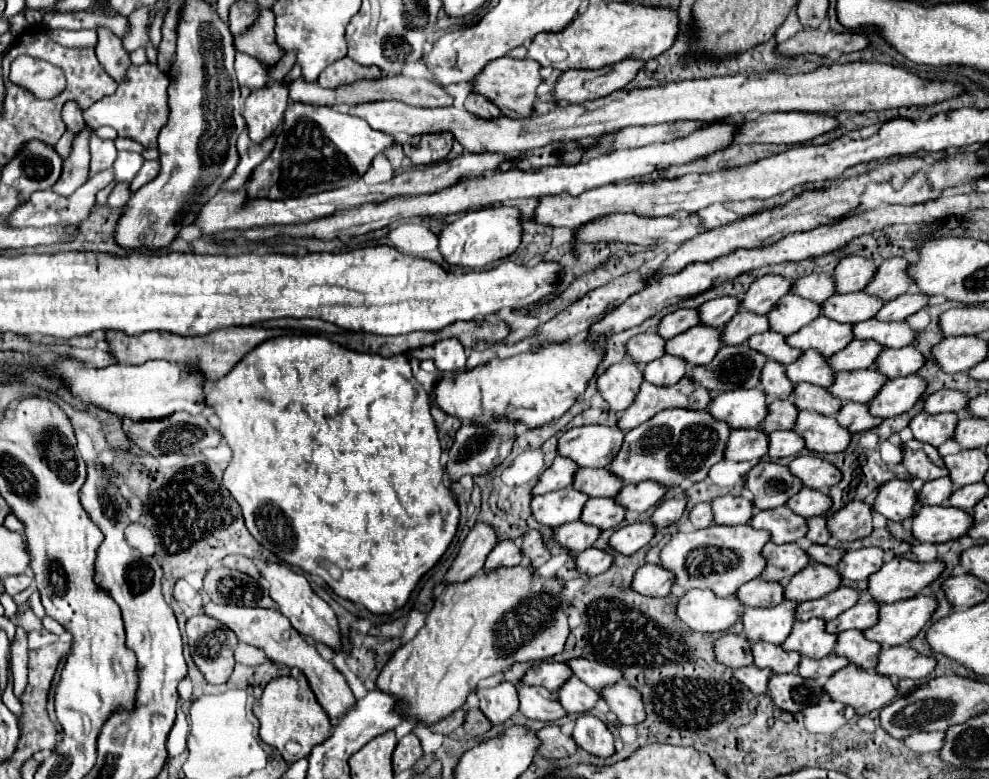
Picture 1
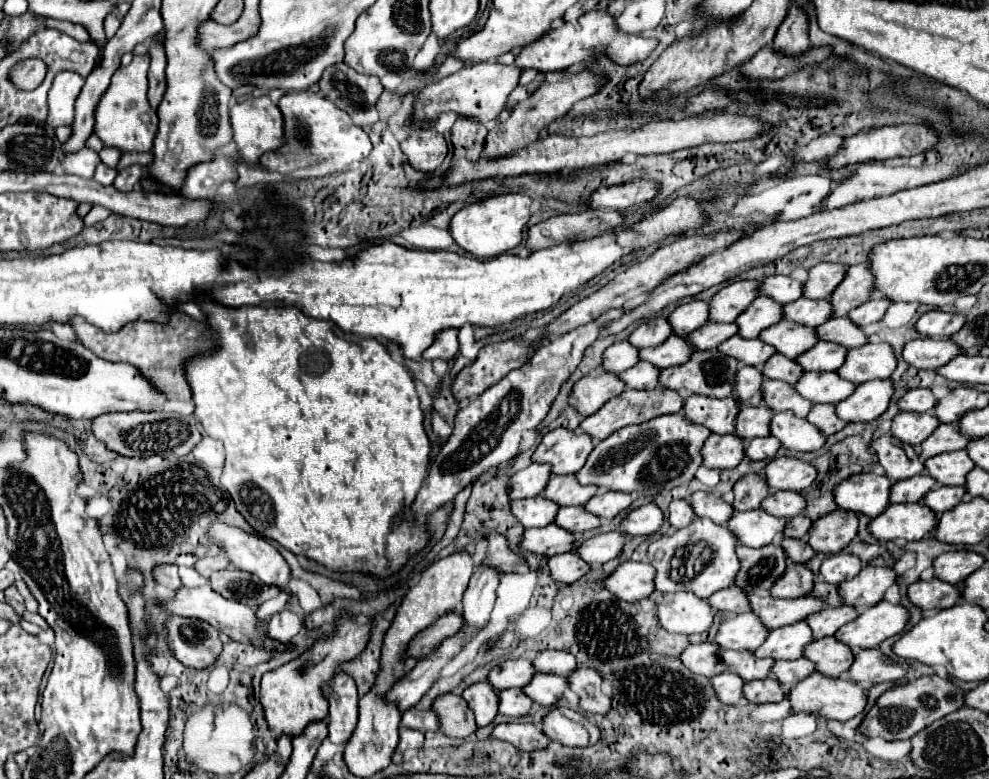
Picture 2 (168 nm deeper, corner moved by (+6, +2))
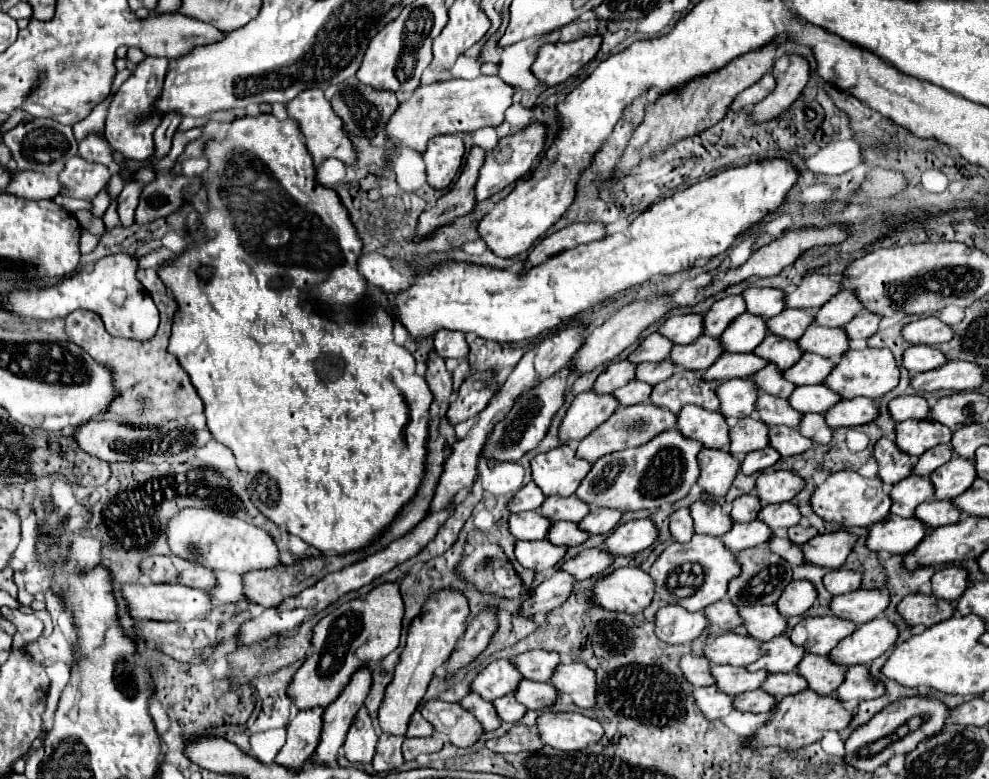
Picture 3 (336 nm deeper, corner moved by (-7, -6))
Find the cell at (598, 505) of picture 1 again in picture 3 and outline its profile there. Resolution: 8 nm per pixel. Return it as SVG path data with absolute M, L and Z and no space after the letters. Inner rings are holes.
M566 520L554 522L550 528L550 534L548 534L548 540L558 546L562 546L562 544L578 546L578 544L584 544L588 538L590 538L590 534L586 530L578 528L576 522L566 522Z

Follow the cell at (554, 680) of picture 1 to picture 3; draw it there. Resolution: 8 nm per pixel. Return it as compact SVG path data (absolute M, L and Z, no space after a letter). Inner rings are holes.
M494 660L472 682L472 690L486 700L496 700L506 694L514 694L524 680L522 672L508 660Z

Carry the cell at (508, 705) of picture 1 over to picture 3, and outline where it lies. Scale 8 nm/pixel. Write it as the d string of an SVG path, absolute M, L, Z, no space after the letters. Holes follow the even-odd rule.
M470 692L460 704L462 704L462 708L466 708L468 712L472 712L478 718L478 722L484 726L486 732L492 732L492 730L500 728L502 722L498 718L496 710L494 710L494 704L484 700L484 698L480 698L480 694Z

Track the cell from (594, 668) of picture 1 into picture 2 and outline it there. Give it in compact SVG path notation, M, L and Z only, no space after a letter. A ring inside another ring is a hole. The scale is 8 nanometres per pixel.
M539 650L533 658L533 668L543 674L569 676L577 668L577 660L569 652L561 650Z

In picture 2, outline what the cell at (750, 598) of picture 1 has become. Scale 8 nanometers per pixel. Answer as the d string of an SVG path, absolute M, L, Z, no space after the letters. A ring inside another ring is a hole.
M729 586L729 588L723 588L715 594L711 594L709 604L719 612L733 612L733 614L751 612L751 606L749 606L745 592L739 590L737 586Z

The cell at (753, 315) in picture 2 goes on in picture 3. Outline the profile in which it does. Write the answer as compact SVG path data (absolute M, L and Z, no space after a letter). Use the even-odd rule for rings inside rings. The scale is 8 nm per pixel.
M744 312L738 320L732 322L732 326L728 326L720 342L728 352L754 352L758 342L762 342L768 332L766 318Z

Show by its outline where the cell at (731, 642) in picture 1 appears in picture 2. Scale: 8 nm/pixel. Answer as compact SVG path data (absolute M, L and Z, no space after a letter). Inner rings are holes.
M701 642L701 644L689 644L681 652L681 662L693 672L701 676L715 676L725 670L721 660L717 658L717 644L715 642Z

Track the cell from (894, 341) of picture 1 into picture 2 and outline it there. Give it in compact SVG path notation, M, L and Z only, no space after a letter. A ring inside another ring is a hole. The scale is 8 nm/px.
M847 316L831 318L829 322L823 322L821 326L817 326L815 332L819 340L833 342L845 348L857 348L867 342L867 336L861 332L861 328L857 328Z

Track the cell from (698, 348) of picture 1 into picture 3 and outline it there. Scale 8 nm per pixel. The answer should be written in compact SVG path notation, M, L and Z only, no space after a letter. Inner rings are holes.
M662 360L662 362L642 362L636 368L636 380L648 382L648 384L658 384L668 380L674 374L676 366L670 360Z

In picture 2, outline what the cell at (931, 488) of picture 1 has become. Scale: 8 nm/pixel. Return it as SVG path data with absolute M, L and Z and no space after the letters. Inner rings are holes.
M917 474L907 480L899 480L891 486L891 504L919 502L937 482L929 474Z

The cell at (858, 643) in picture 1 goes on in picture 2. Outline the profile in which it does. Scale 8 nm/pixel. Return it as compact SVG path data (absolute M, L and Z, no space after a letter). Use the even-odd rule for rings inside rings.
M829 636L809 642L809 646L805 646L805 658L815 664L815 672L827 678L841 678L853 662L853 652L849 646Z

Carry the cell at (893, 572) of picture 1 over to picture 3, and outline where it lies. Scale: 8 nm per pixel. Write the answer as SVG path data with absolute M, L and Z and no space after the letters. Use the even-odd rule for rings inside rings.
M854 590L848 594L834 596L830 602L832 614L852 620L856 626L866 624L884 614L890 604L888 590Z

